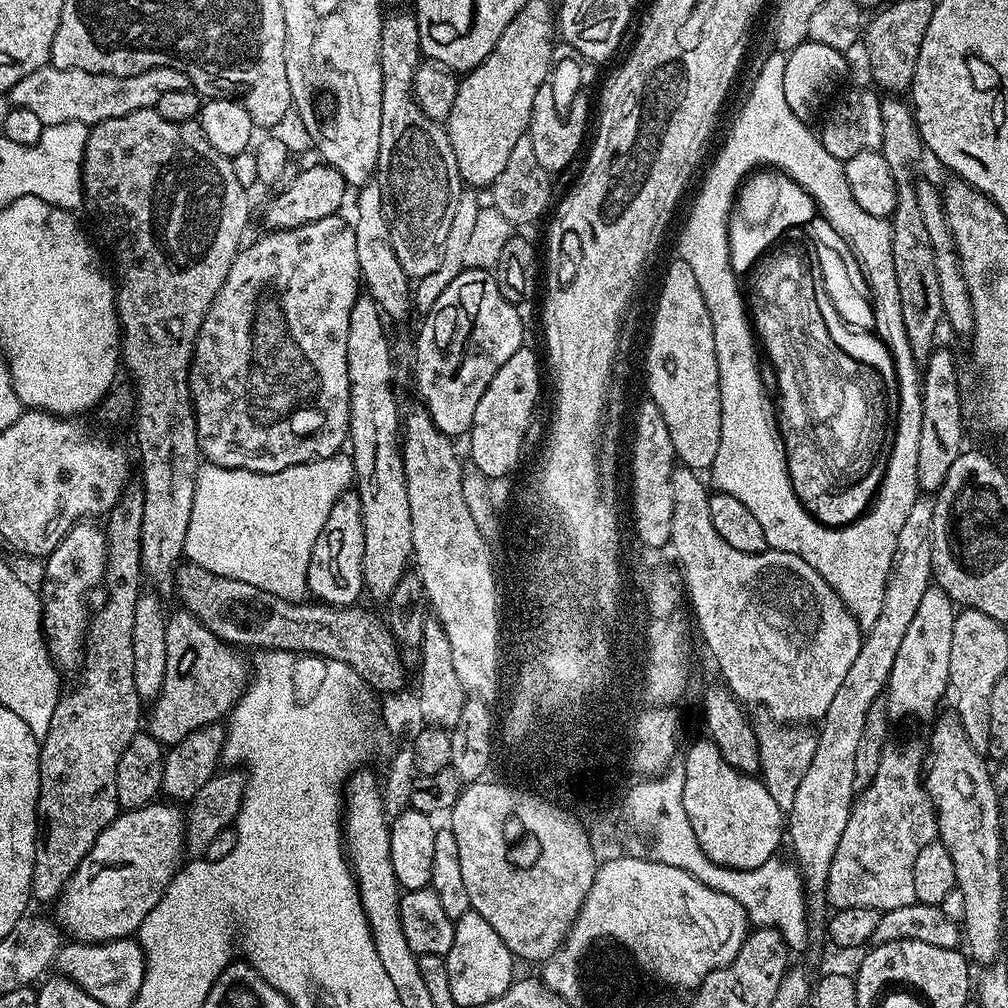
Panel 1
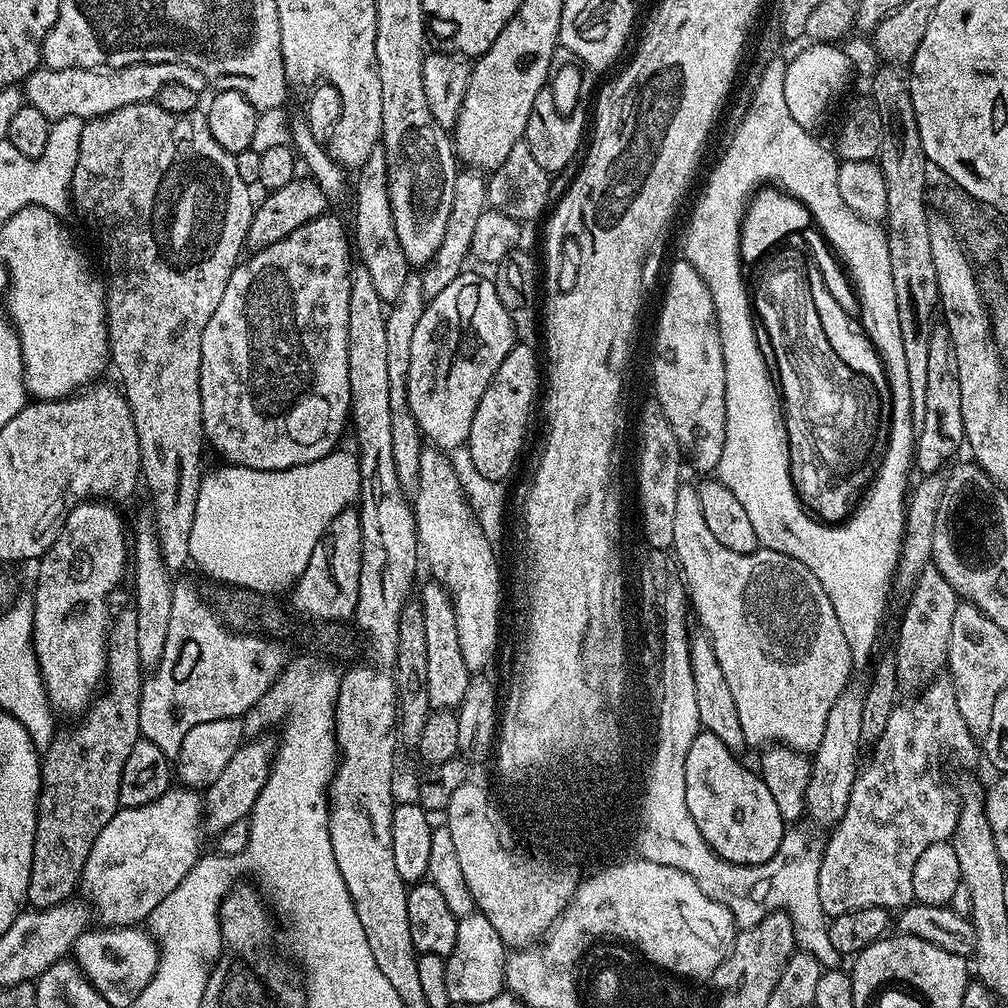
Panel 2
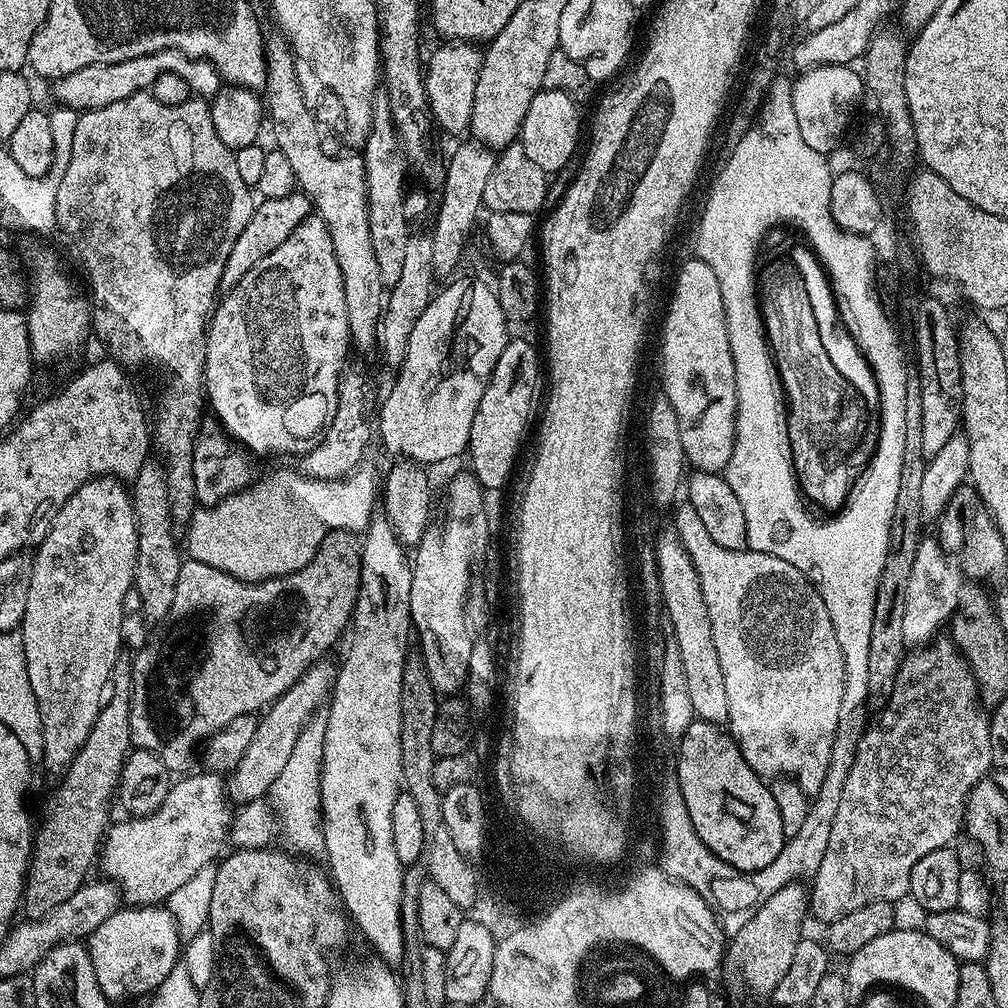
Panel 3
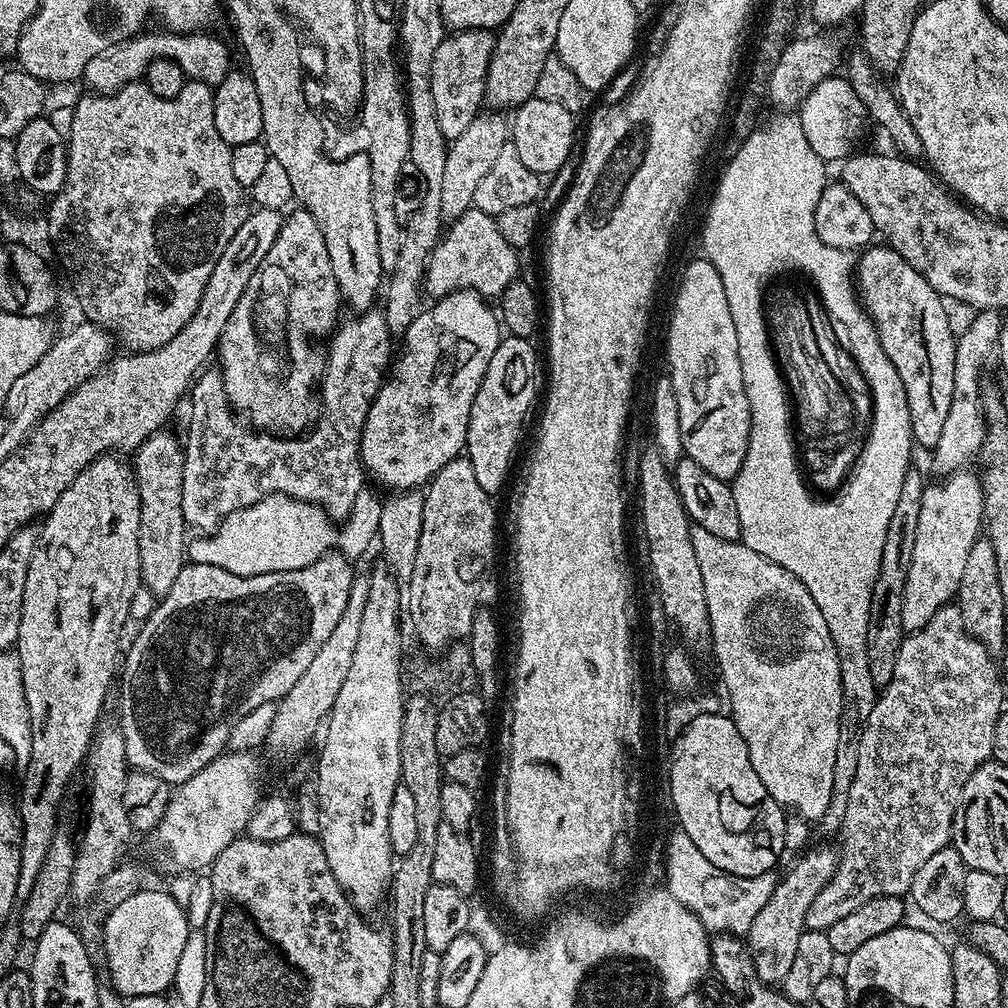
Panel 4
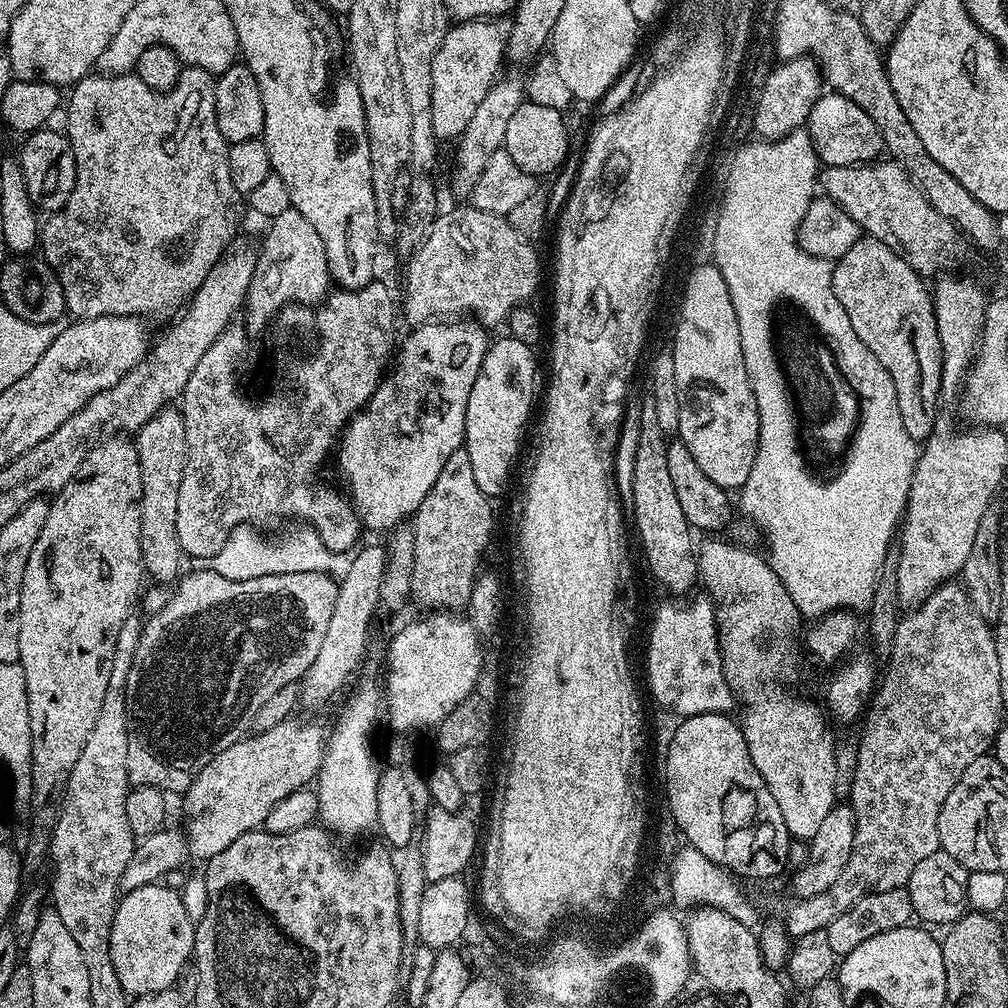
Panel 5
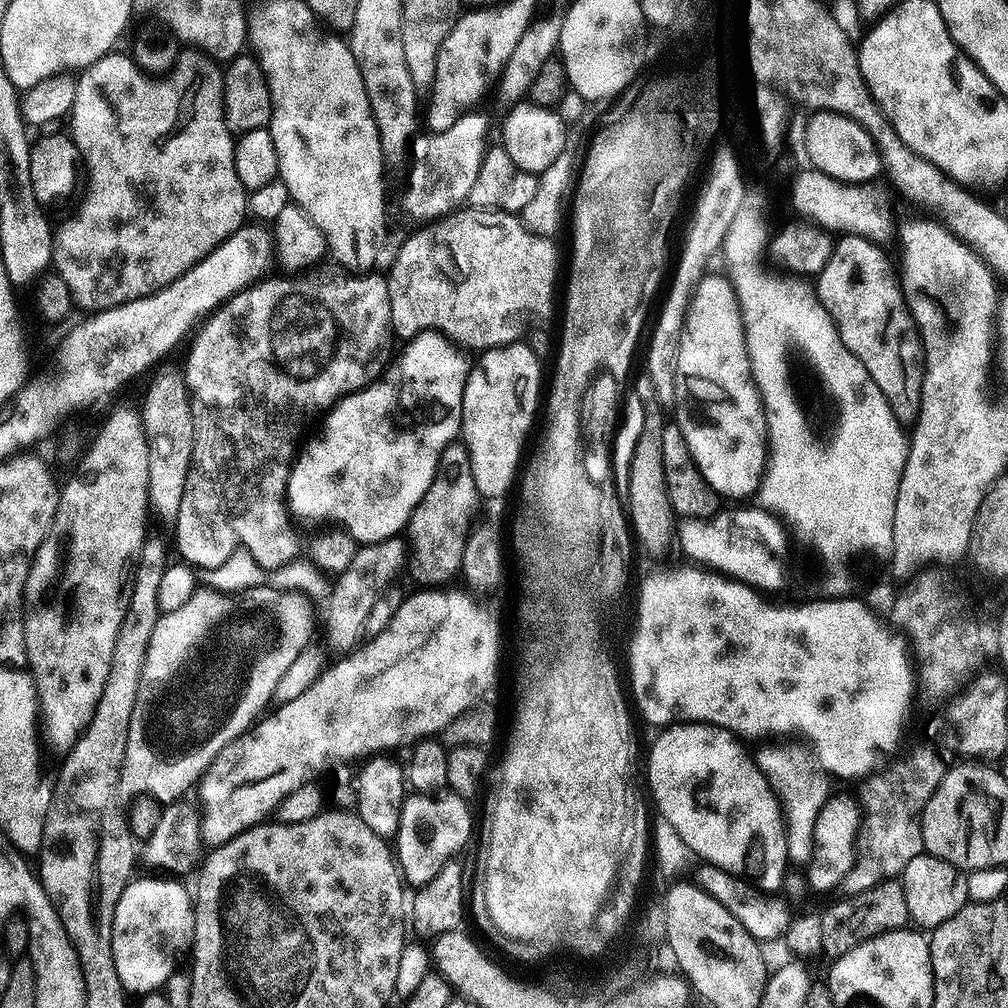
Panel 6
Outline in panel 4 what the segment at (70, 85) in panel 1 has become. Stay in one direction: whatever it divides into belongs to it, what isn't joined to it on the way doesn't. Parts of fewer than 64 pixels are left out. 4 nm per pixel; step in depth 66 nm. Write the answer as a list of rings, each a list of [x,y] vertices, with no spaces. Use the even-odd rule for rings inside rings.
[[[167,30],[152,32],[149,36],[137,34],[131,40],[123,40],[107,52],[98,54],[86,62],[83,83],[89,84],[93,93],[109,96],[112,92],[122,90],[122,86],[137,83],[145,75],[148,64],[156,59],[169,59],[177,63],[188,80],[200,80],[209,86],[215,86],[226,78],[230,71],[228,65],[228,48],[212,34],[177,34]]]

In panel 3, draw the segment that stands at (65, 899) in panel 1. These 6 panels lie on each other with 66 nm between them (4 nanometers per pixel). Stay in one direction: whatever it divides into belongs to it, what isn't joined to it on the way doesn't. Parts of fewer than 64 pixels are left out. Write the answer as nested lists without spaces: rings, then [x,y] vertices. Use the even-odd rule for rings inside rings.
[[[199,771],[193,776],[185,775],[180,778],[185,780],[177,779],[166,798],[162,798],[162,806],[158,806],[154,814],[124,818],[121,824],[113,823],[107,829],[98,853],[98,868],[105,872],[101,873],[109,881],[115,882],[122,889],[125,905],[163,905],[168,896],[178,890],[178,886],[190,882],[190,878],[194,878],[198,870],[209,867],[221,855],[220,847],[228,840],[228,828],[232,824],[234,808],[228,799],[225,777],[219,772]]]

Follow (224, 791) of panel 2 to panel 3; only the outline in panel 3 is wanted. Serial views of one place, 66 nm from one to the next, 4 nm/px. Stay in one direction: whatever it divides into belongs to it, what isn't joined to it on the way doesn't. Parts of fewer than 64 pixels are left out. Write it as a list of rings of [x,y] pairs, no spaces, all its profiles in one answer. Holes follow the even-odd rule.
[[[318,662],[308,668],[290,687],[267,707],[256,723],[256,733],[246,746],[242,758],[238,758],[238,766],[227,773],[226,791],[233,805],[239,806],[267,797],[274,786],[274,778],[282,774],[286,761],[290,758],[290,750],[294,750],[294,742],[298,742],[298,734],[304,725],[317,711],[316,706],[329,697],[332,682],[335,679],[333,665]]]

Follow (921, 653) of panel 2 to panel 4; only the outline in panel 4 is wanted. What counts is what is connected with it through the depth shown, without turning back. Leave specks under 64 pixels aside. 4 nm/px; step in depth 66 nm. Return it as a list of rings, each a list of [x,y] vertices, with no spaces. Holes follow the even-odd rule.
[[[963,470],[945,476],[938,484],[929,483],[922,494],[922,508],[918,510],[918,526],[914,537],[914,550],[910,553],[910,568],[906,570],[906,586],[902,602],[902,626],[905,633],[917,632],[942,606],[953,603],[956,591],[962,582],[962,574],[966,571],[968,551],[981,535],[984,518],[984,495],[980,485],[980,477],[975,471]]]

